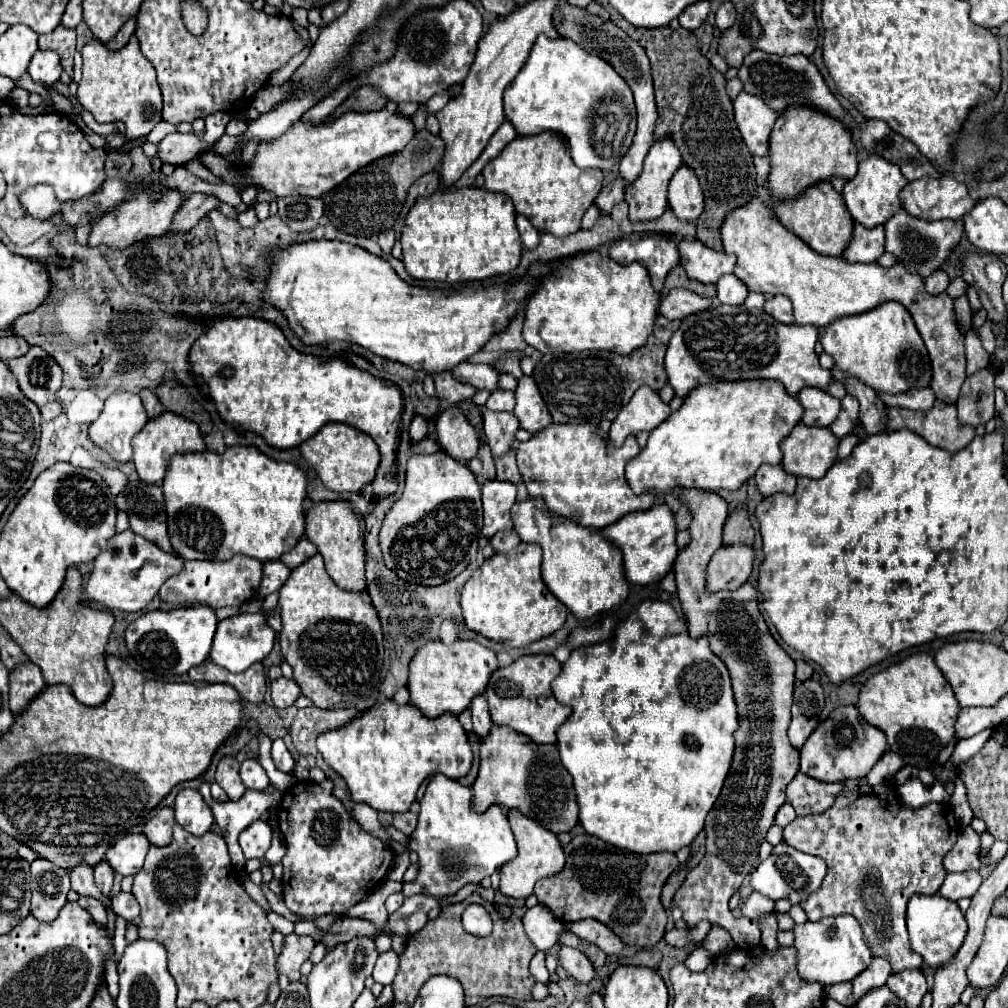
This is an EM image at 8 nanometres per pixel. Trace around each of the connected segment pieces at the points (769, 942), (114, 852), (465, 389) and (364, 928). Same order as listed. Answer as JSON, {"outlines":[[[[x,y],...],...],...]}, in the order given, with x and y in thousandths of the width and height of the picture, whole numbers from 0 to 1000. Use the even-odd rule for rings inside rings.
{"outlines":[[[[770,906],[760,907],[752,913],[752,918],[755,923],[756,936],[759,938],[761,943],[769,944],[774,939],[771,933],[772,917],[770,913]]],[[[127,827],[119,831],[105,847],[105,855],[121,869],[135,869],[147,847],[149,835],[143,827]]],[[[446,369],[431,371],[431,383],[433,383],[433,393],[435,393],[435,397],[442,397],[442,399],[446,399],[446,401],[464,397],[464,395],[468,395],[468,393],[472,391],[472,385],[450,377]]],[[[341,911],[341,913],[333,913],[331,919],[325,923],[325,927],[319,927],[319,935],[327,940],[331,940],[337,935],[345,935],[353,929],[365,929],[365,931],[373,931],[375,923],[369,915],[365,913],[357,913],[357,911]]]]}

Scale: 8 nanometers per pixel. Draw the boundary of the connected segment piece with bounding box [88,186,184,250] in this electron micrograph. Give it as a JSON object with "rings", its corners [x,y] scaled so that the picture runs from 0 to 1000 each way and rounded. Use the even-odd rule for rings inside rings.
{"rings":[[[163,185],[161,188],[161,196],[153,202],[151,198],[147,198],[145,192],[137,194],[135,198],[127,198],[123,202],[119,202],[119,206],[113,206],[111,210],[107,210],[105,214],[101,214],[99,218],[93,220],[91,230],[87,234],[87,244],[99,244],[105,242],[107,246],[113,248],[123,248],[129,242],[143,238],[143,236],[151,236],[151,234],[159,234],[167,228],[173,210],[179,206],[179,202],[183,200],[183,194],[177,188],[171,188],[167,185]]]}

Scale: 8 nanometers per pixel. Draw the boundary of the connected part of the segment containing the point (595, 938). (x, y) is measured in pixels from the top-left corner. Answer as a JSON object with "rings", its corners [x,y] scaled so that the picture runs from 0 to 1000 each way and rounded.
{"rings":[[[579,911],[579,913],[567,915],[565,917],[565,925],[569,925],[577,933],[583,933],[583,935],[591,937],[601,946],[611,946],[613,948],[617,944],[617,940],[619,940],[617,933],[603,919],[595,917],[593,913],[587,913],[587,911]]]}

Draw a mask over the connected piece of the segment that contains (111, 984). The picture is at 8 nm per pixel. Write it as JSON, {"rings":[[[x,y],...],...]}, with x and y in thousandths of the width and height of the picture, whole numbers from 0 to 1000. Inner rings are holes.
{"rings":[[[106,948],[104,954],[104,970],[107,978],[107,982],[112,992],[115,993],[118,984],[118,968],[116,964],[116,956],[111,949]]]}

